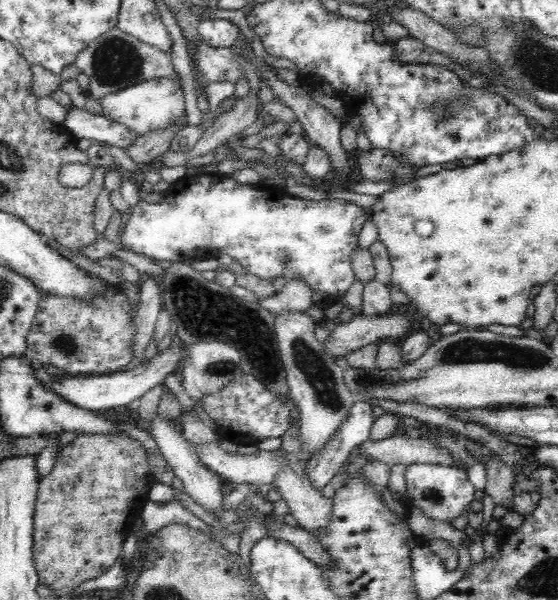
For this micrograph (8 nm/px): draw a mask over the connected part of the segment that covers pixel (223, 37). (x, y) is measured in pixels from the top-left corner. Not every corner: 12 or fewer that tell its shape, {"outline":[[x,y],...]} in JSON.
{"outline":[[199,20],[197,32],[211,48],[232,48],[240,31],[230,20]]}

